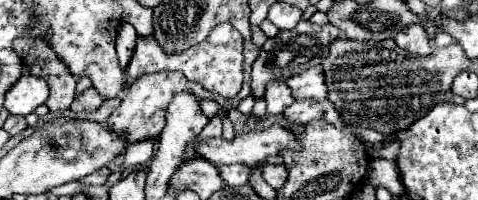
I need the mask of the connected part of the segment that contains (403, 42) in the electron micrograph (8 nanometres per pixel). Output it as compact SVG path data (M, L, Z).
M412 26L412 28L406 28L404 32L400 32L396 36L396 44L412 54L432 54L434 52L434 44L430 42L426 30L418 28L418 26Z

